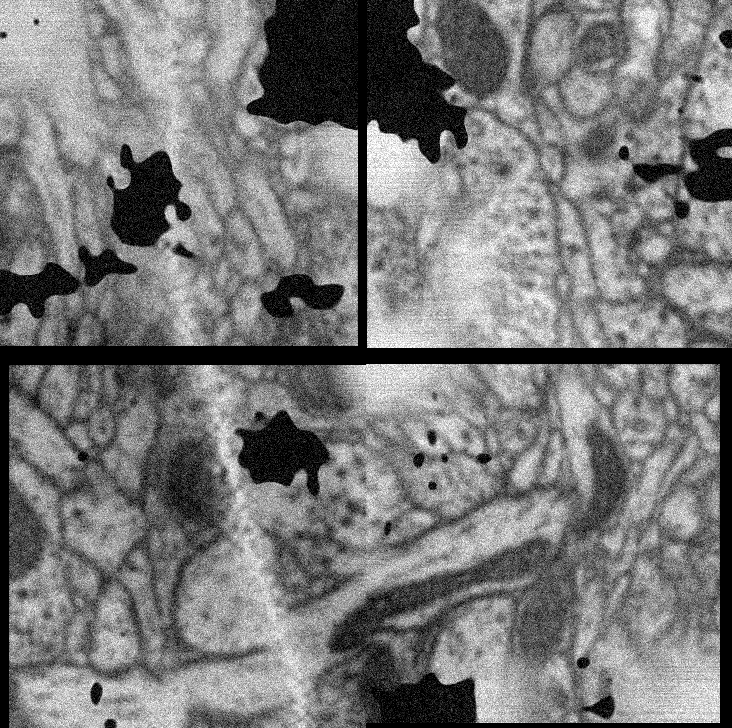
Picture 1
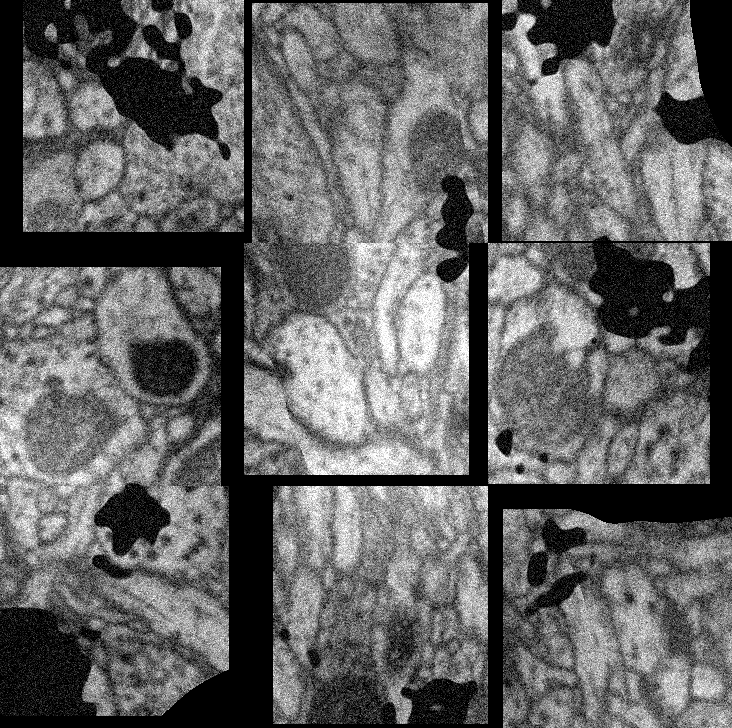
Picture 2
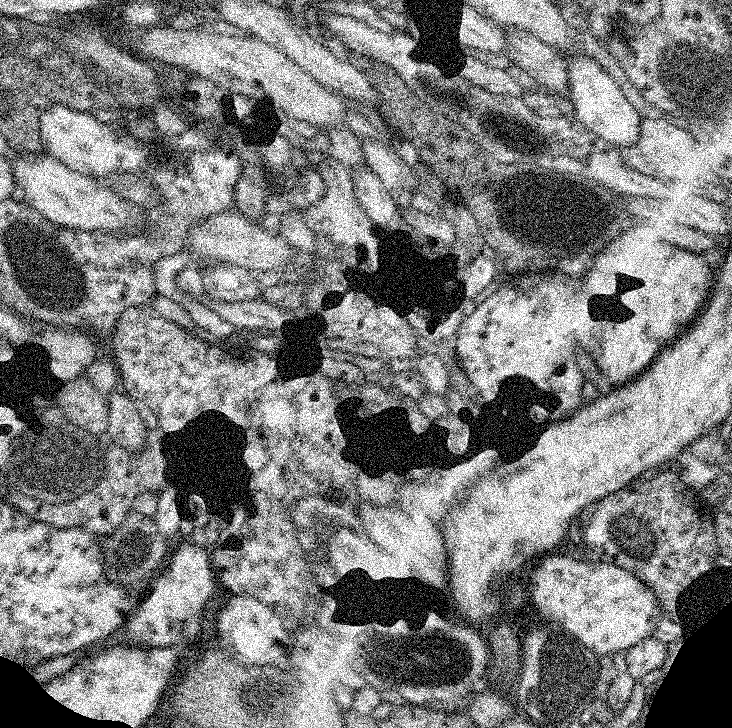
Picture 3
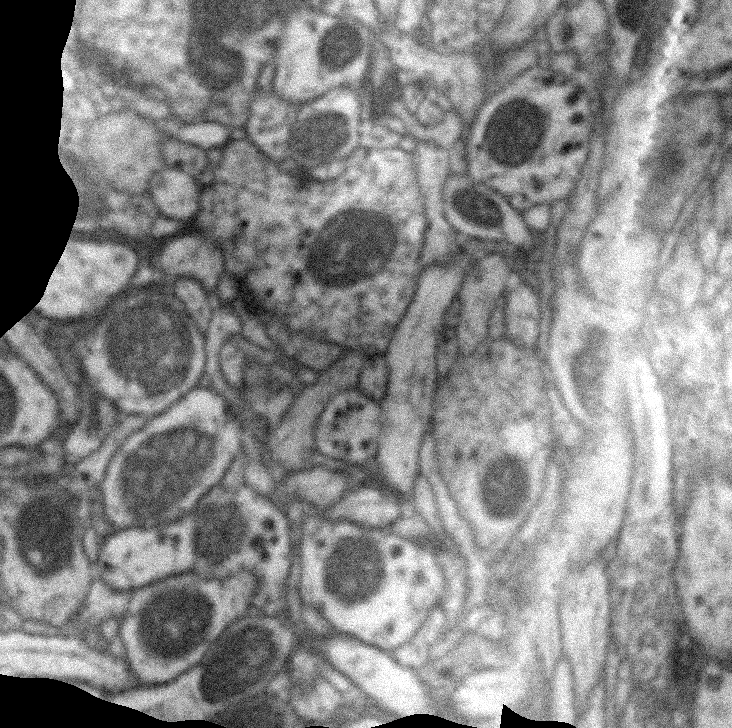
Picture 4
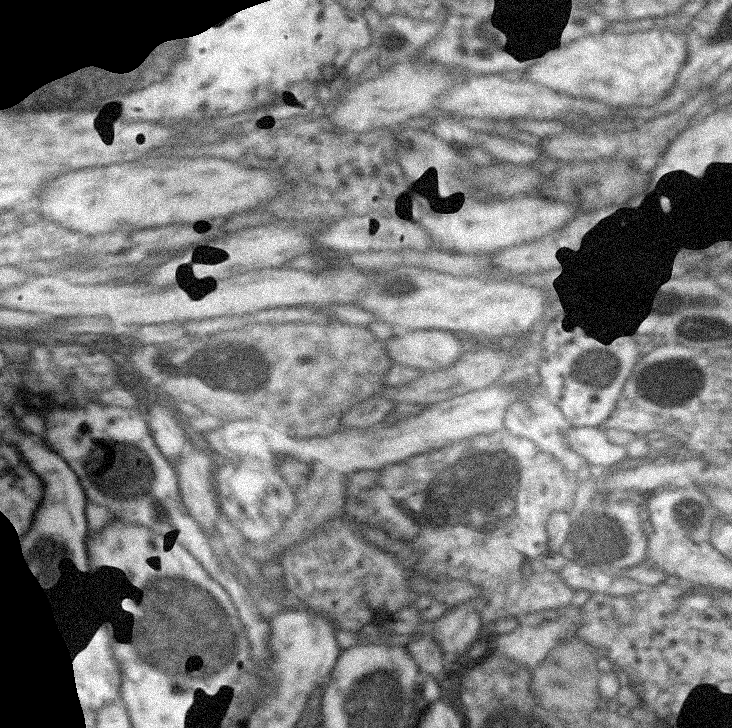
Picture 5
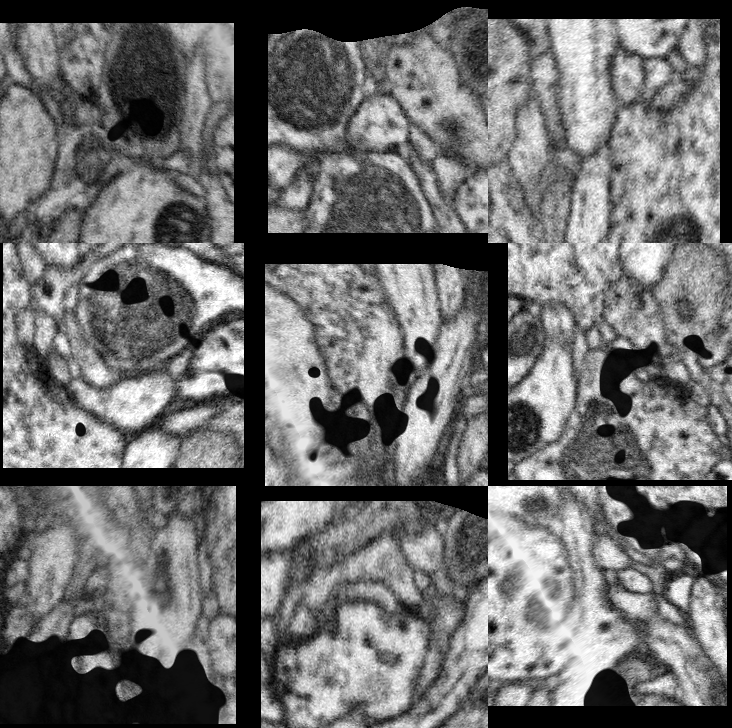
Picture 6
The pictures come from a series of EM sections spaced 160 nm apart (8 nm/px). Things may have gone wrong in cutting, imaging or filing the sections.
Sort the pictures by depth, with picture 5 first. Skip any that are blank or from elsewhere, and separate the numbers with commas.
5, 4, 6, 2, 3, 1

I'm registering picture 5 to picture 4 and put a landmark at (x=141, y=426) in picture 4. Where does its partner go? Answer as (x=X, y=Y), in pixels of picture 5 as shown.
(x=301, y=727)

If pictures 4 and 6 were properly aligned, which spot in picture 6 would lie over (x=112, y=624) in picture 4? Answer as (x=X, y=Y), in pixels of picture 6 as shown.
(x=366, y=73)

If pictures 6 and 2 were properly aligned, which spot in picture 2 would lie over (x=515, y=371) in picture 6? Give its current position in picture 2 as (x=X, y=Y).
(x=194, y=323)

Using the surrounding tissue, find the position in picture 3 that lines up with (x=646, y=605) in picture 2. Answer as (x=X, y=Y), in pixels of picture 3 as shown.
(x=101, y=140)

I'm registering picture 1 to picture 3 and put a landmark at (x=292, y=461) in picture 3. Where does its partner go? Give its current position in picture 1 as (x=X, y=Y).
(x=544, y=343)

